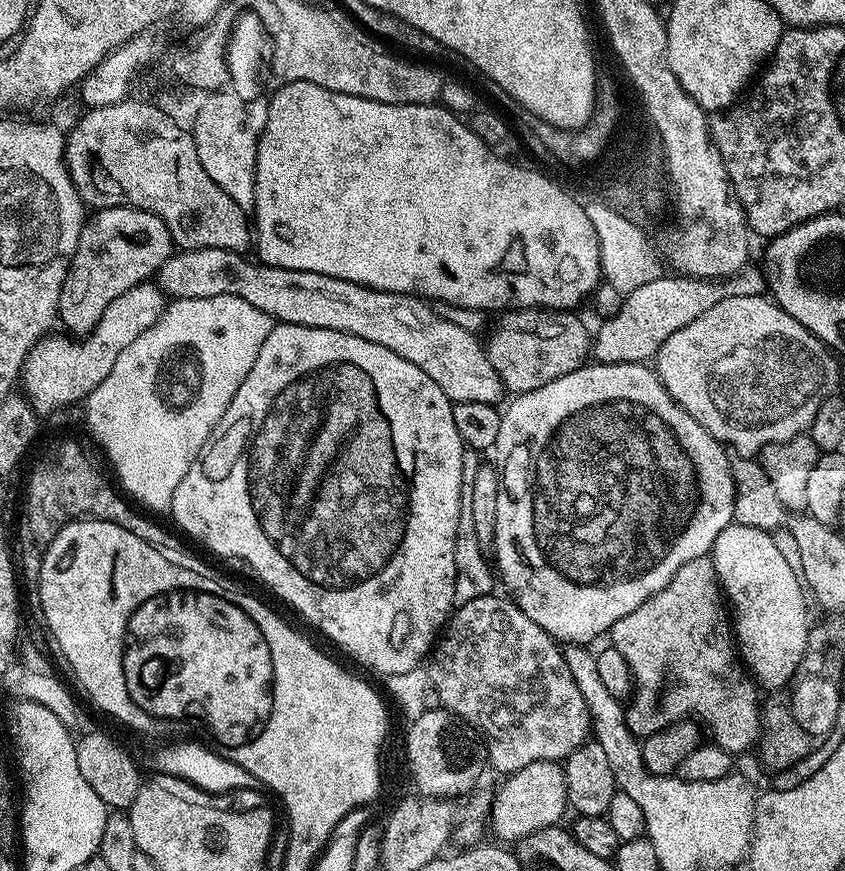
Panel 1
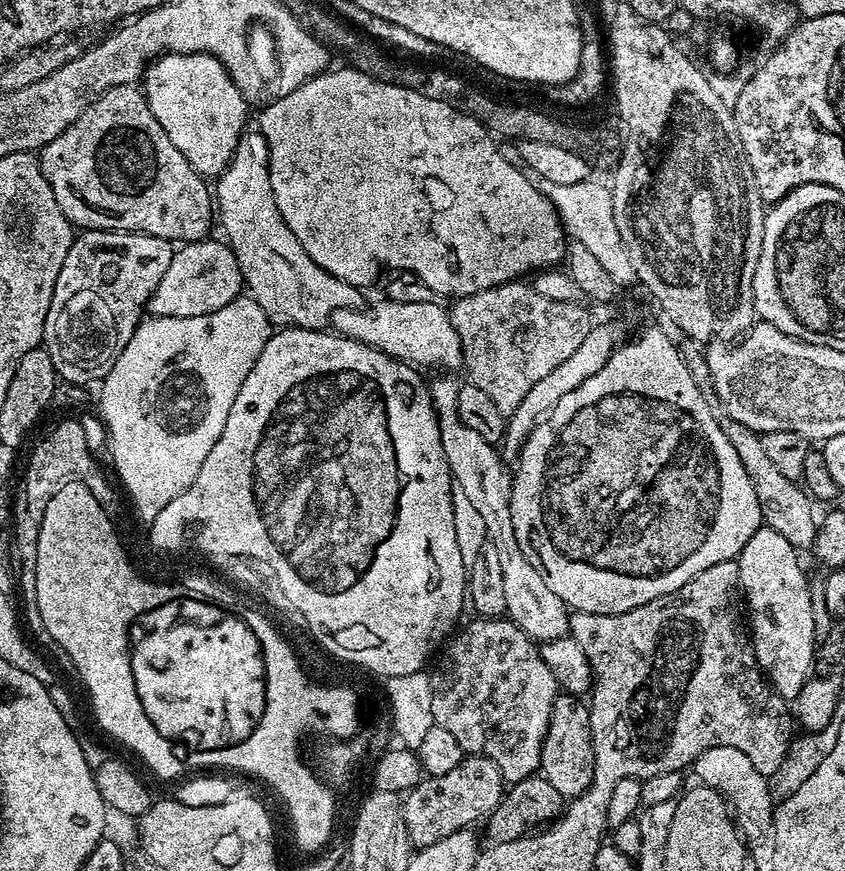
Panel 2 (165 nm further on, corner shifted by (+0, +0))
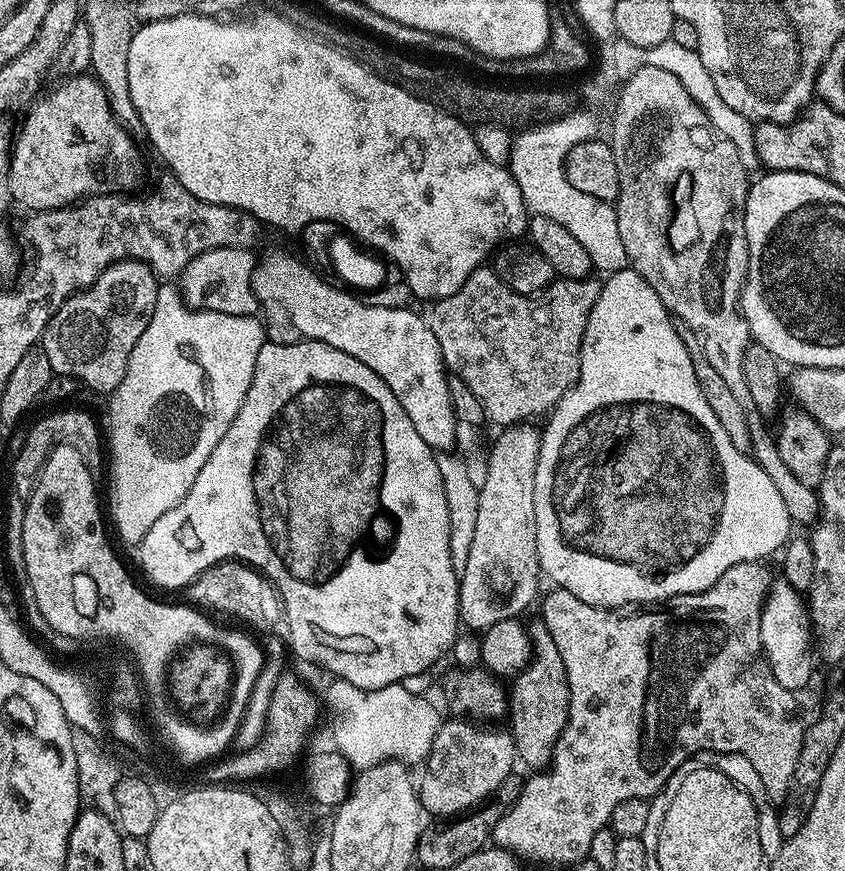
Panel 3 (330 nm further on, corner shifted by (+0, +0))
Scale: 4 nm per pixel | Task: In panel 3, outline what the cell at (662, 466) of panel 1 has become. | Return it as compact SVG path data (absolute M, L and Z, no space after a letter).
M630 266L621 272L611 273L601 283L598 302L594 302L594 310L590 310L586 334L582 338L580 373L568 393L556 403L547 420L548 425L542 428L538 470L534 474L534 518L540 570L547 579L549 576L553 580L551 583L555 587L570 590L574 598L582 598L582 602L590 602L590 606L652 606L657 602L667 602L674 596L701 592L714 586L714 582L718 582L718 578L722 578L730 566L738 566L738 562L747 560L763 561L768 558L764 556L771 552L779 553L793 535L794 523L777 487L748 452L738 450L738 446L730 442L726 430L722 430L722 422L718 422L714 410L710 410L706 394L702 394L702 386L698 386L694 362L690 362L690 354L682 338L678 338L678 330L674 330L672 313L662 298L658 298L654 286L650 286L650 282L646 282L646 278L642 278L642 274Z

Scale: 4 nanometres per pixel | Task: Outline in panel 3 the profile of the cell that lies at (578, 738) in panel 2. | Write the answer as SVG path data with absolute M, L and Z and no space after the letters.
M536 618L536 621L534 621L533 624L529 623L527 625L527 632L531 640L532 657L521 672L515 673L514 679L511 681L511 683L513 682L512 688L510 684L510 717L512 716L510 731L512 734L512 741L516 743L516 755L519 763L521 765L525 764L525 766L528 767L528 770L543 770L547 768L548 763L552 761L552 751L568 721L568 711L570 710L570 686L568 685L568 679L566 678L566 666L562 666L562 654L558 654L558 646L554 646L554 638L550 638L550 630L546 630L543 619Z

